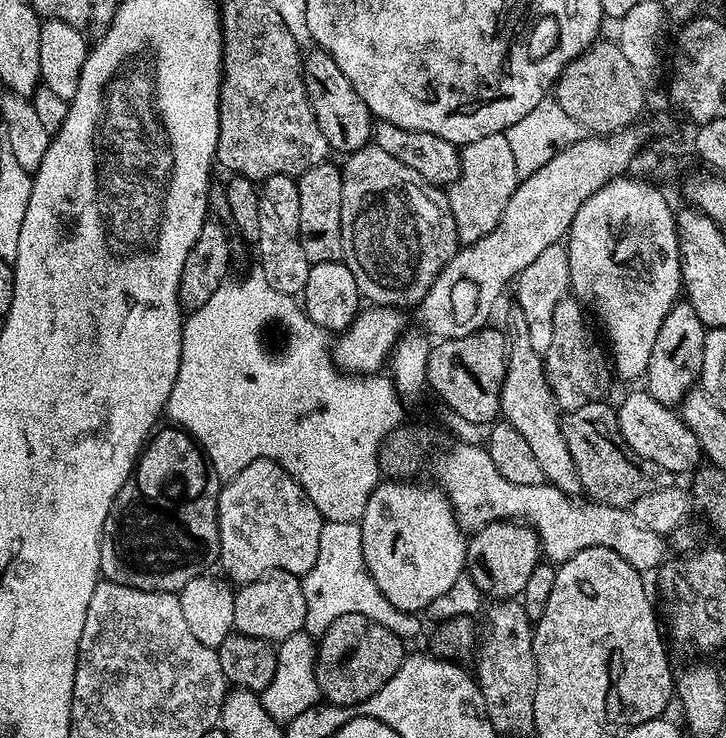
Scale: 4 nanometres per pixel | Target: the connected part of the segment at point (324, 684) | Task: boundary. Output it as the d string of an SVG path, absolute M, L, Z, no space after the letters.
M342 614L318 640L316 681L321 697L329 704L339 704L341 709L355 709L394 678L404 661L404 648L405 641L399 640L386 626L378 626L378 622L363 614Z

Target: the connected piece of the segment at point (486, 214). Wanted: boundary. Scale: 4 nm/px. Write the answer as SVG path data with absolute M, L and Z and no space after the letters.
M505 133L490 134L460 148L460 173L453 184L447 185L446 191L450 210L454 214L454 226L464 244L486 238L486 234L498 226L502 212L506 210L506 202L510 202L517 183L514 153L510 151L510 142Z

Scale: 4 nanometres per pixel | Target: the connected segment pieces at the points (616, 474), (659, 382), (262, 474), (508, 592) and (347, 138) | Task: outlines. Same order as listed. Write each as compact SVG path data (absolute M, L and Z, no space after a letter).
M595 400L581 408L565 411L560 426L566 450L570 450L570 458L574 460L581 489L585 493L588 491L595 503L628 508L640 496L674 484L673 473L654 462L630 455L629 449L622 443L617 413L608 402Z
M678 302L672 307L670 314L666 314L666 322L662 322L662 330L658 330L654 350L650 352L646 373L646 391L658 402L678 406L693 391L702 370L705 331L704 324L698 314L694 314L694 306L690 303Z
M274 461L250 462L247 475L244 497L236 488L226 492L227 530L220 534L219 571L236 586L260 580L269 572L289 572L303 578L318 558L318 538L326 523L318 506L299 482Z
M495 520L478 531L471 533L468 540L468 558L466 561L466 573L473 580L474 586L480 591L481 597L489 601L515 600L526 589L526 582L533 573L537 564L541 563L542 553L540 551L540 539L536 537L533 528L523 522L514 520Z
M313 47L312 52L305 51L302 56L304 69L304 85L308 91L308 101L314 110L314 118L318 122L318 130L322 130L322 138L326 138L329 149L333 153L347 154L364 148L374 136L374 117L372 111L358 98L358 90L350 86L346 74L338 67L338 62L329 52Z

